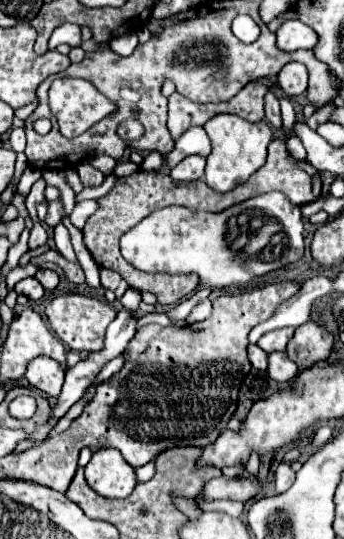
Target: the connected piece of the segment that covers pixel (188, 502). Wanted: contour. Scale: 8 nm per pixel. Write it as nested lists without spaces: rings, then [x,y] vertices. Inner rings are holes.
[[[182,497],[182,499],[178,499],[176,501],[176,505],[178,505],[178,509],[188,517],[188,519],[194,519],[194,517],[198,517],[202,511],[194,505],[194,499],[188,499],[188,497]]]

